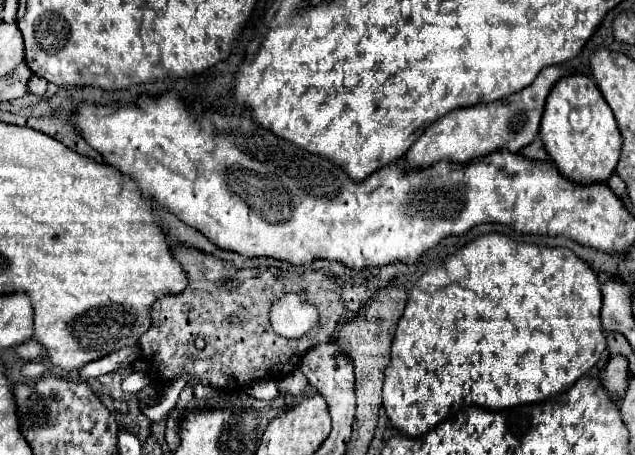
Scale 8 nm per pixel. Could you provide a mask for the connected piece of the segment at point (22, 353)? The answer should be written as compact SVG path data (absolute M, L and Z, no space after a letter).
M29 339L25 345L19 345L19 347L17 347L17 355L19 355L21 359L27 359L27 361L33 361L33 359L41 357L43 353L45 353L45 351L43 351L41 343L35 341L35 339Z

